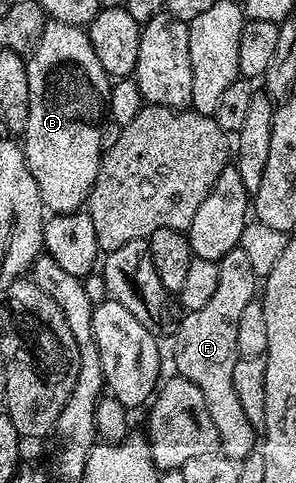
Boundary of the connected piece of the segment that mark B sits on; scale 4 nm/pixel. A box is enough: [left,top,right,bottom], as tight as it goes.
[22,20,110,214]

